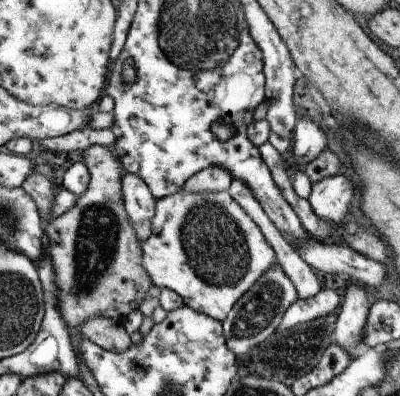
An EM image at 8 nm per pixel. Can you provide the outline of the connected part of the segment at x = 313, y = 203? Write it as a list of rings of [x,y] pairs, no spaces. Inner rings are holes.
[[[334,176],[334,178],[322,178],[320,182],[312,184],[312,192],[309,195],[311,211],[326,220],[341,224],[348,218],[348,208],[352,204],[354,188],[348,182],[346,176]]]

